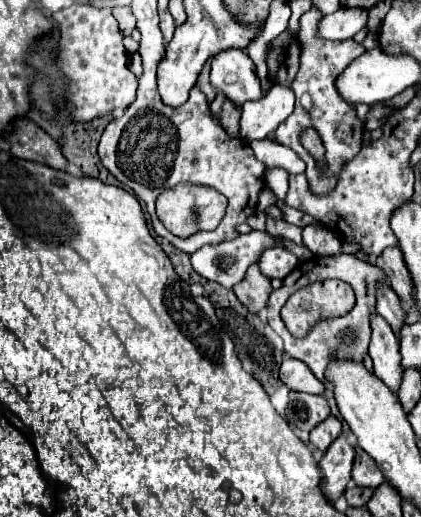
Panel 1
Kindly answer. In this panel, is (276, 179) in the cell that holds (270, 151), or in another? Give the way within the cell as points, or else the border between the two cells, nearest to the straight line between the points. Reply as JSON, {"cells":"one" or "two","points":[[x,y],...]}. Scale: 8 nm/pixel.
{"cells":"two","points":[[265,173],[271,172],[271,169],[274,168],[281,168],[288,172],[289,175]]}

